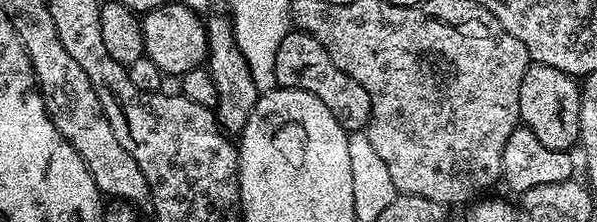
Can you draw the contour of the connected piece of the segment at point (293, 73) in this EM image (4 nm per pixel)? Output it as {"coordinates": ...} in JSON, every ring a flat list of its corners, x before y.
{"coordinates":[[294,28,280,40,280,48,276,48,276,80,283,90,303,90,312,92,316,100,324,103,324,108,336,116,336,120,347,132,365,131,370,123,370,97,368,92,352,76,348,76,336,64,332,64,332,56,324,52,324,44,311,34]]}

